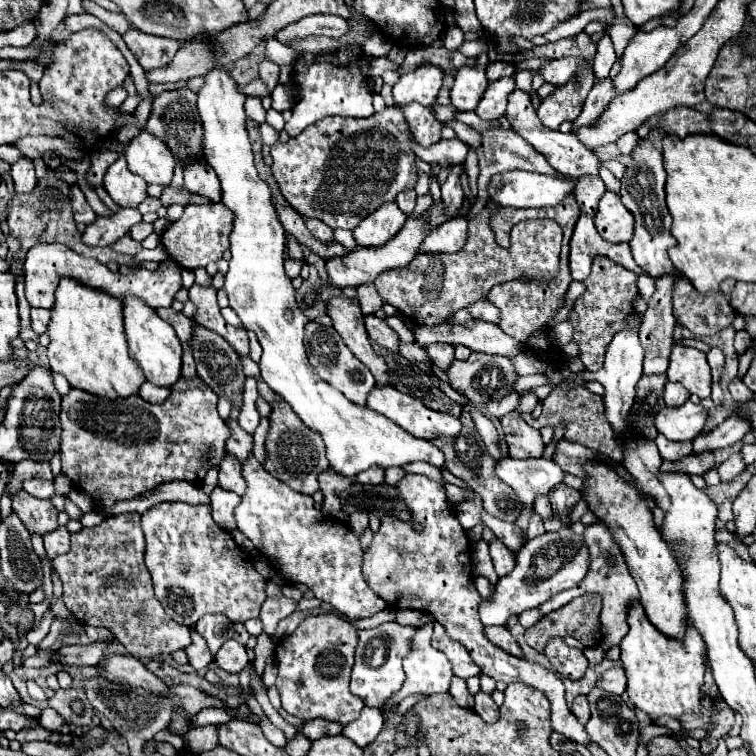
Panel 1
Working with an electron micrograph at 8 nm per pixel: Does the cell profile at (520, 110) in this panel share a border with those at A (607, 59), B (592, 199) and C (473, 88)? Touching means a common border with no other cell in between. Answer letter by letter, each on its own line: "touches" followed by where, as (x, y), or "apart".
A: apart
B: touches (587, 174)
C: apart

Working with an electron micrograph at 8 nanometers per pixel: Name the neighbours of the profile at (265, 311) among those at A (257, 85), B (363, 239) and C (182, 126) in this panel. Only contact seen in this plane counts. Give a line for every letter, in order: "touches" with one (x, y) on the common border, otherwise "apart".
A: touches (242, 91)
B: apart
C: touches (200, 121)

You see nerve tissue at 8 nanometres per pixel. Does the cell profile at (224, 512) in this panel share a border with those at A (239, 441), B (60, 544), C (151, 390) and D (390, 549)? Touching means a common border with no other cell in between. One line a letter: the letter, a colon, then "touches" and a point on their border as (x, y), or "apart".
A: apart
B: apart
C: apart
D: apart

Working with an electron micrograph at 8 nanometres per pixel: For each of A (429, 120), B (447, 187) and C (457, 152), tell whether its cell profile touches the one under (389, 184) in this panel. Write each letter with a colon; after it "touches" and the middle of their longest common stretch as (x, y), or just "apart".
A: touches (406, 123)
B: apart
C: touches (413, 151)

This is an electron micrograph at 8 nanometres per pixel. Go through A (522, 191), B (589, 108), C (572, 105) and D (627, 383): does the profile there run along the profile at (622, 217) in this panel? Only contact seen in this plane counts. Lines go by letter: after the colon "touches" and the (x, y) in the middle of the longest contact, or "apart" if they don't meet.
A: apart
B: apart
C: apart
D: apart

